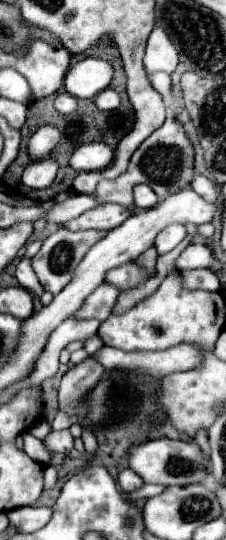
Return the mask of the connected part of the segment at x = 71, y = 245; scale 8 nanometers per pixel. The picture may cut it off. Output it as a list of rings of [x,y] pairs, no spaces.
[[[59,228],[51,234],[37,252],[37,278],[47,292],[59,294],[71,282],[83,256],[97,244],[109,230],[69,232]]]

